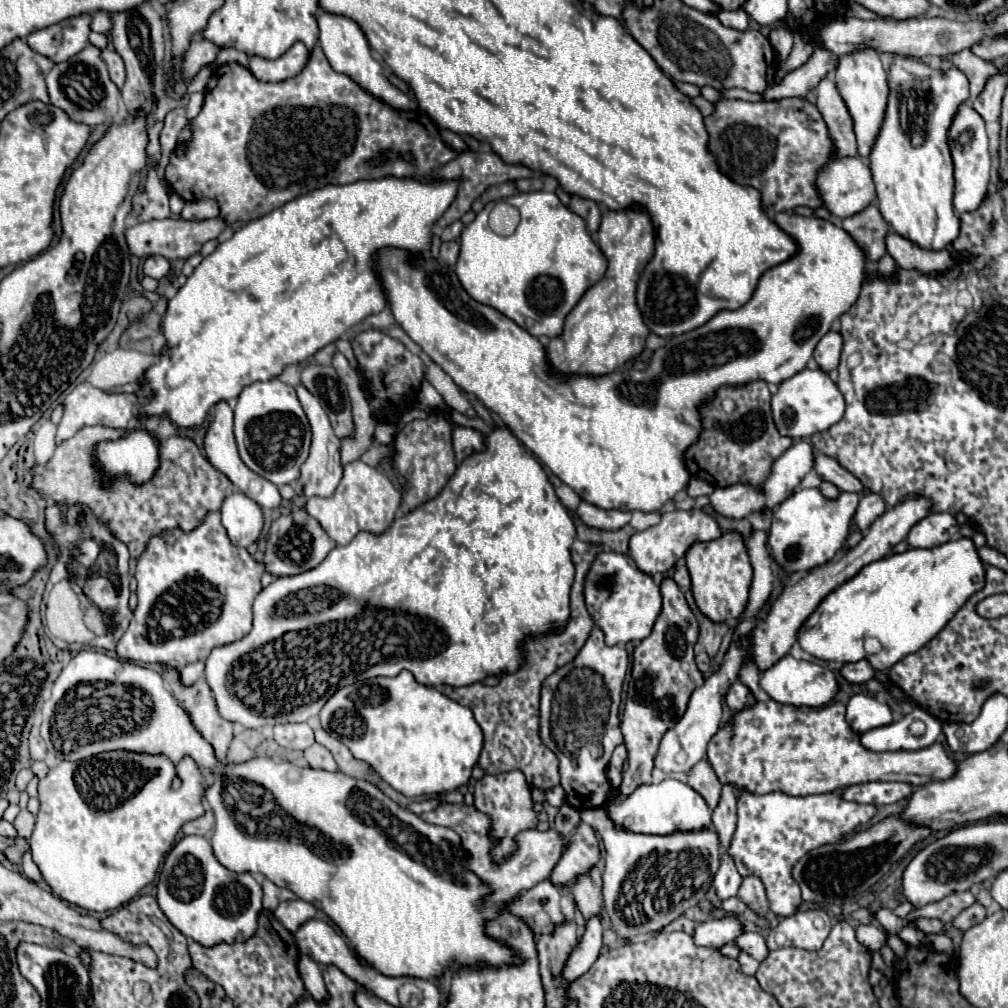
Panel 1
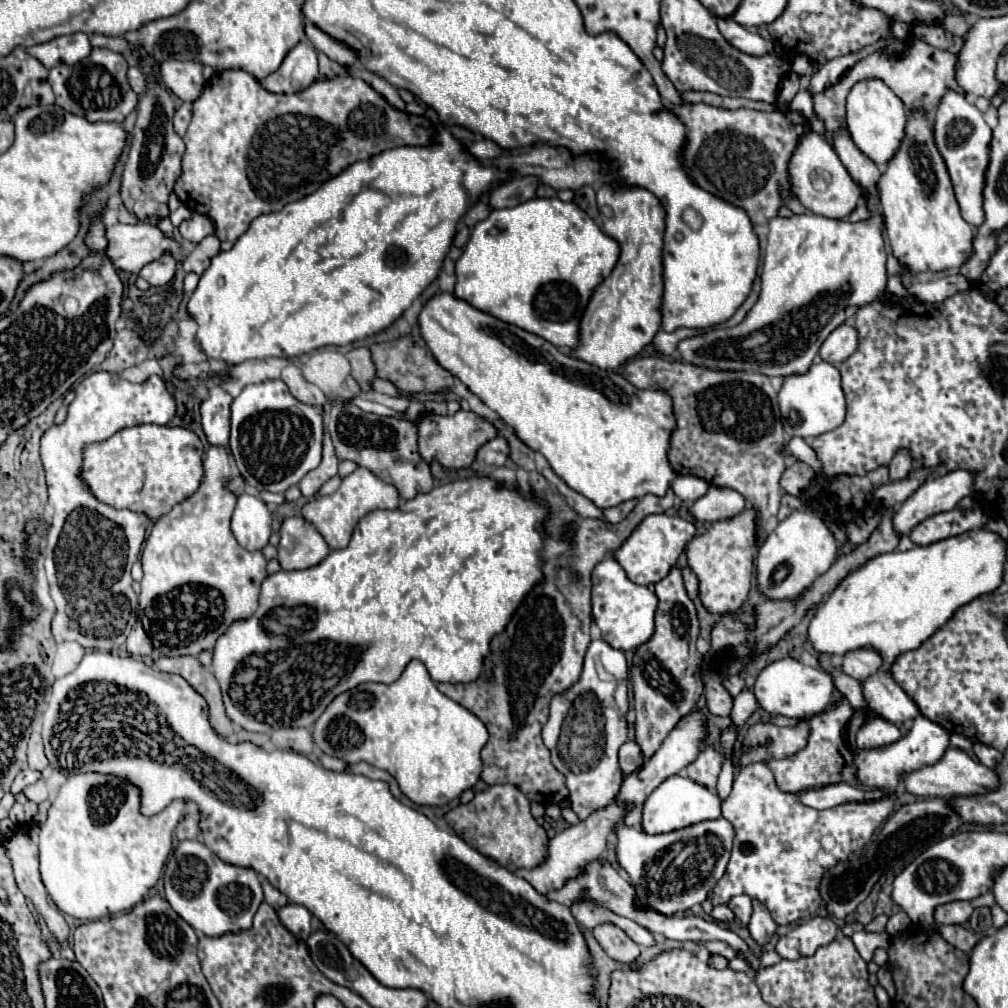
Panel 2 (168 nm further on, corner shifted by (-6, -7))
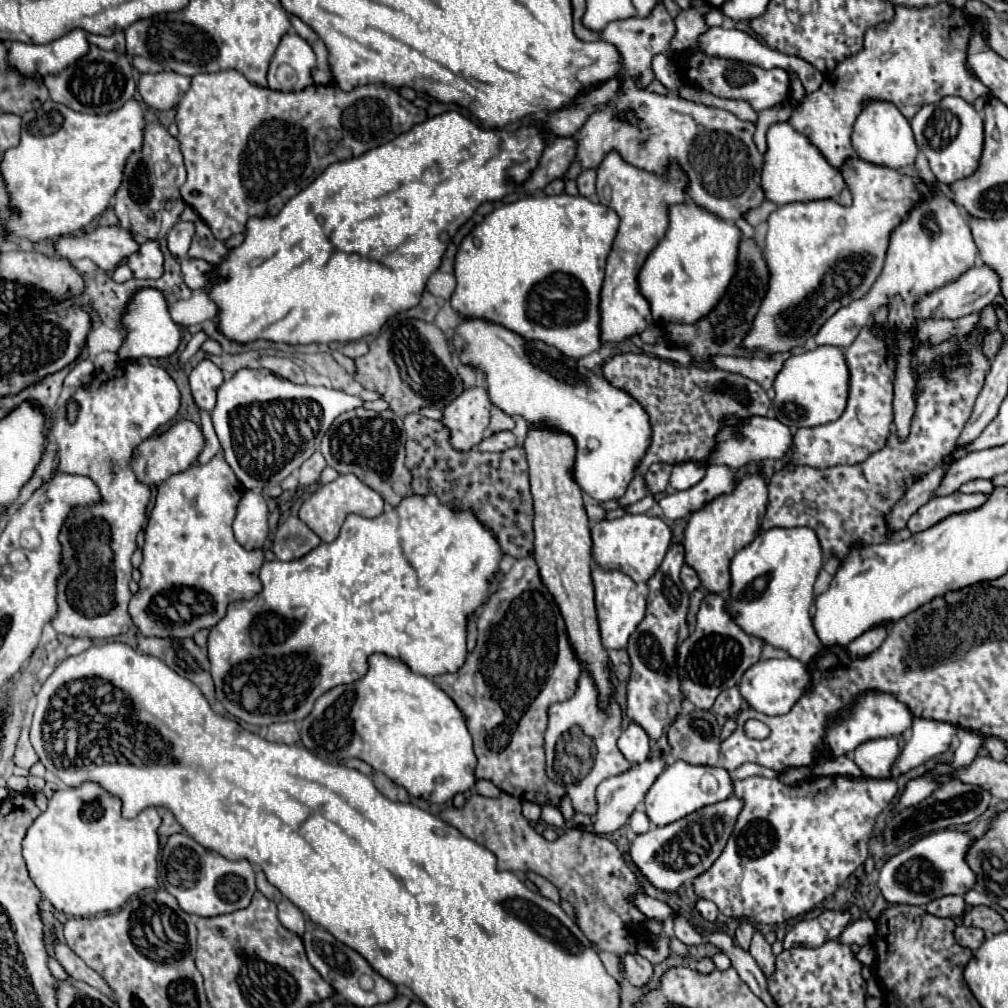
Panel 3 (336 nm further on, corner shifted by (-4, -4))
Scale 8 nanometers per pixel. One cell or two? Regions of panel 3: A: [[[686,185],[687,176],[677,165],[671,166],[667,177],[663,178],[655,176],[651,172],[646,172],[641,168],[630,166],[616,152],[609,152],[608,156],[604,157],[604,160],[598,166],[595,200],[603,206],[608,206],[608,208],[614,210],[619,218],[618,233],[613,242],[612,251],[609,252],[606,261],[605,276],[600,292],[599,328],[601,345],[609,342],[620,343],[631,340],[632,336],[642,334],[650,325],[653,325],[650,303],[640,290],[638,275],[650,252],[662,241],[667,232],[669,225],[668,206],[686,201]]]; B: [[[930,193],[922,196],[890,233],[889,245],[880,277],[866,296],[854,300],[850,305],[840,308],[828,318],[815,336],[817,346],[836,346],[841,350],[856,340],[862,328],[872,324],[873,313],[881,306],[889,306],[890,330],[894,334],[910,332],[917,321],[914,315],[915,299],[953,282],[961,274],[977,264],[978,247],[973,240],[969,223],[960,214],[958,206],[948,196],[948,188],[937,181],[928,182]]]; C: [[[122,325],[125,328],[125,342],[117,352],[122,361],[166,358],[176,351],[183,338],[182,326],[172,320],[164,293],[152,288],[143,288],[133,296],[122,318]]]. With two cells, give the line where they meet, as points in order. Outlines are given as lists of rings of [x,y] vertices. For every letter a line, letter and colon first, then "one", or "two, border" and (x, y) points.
A: one
B: one
C: one

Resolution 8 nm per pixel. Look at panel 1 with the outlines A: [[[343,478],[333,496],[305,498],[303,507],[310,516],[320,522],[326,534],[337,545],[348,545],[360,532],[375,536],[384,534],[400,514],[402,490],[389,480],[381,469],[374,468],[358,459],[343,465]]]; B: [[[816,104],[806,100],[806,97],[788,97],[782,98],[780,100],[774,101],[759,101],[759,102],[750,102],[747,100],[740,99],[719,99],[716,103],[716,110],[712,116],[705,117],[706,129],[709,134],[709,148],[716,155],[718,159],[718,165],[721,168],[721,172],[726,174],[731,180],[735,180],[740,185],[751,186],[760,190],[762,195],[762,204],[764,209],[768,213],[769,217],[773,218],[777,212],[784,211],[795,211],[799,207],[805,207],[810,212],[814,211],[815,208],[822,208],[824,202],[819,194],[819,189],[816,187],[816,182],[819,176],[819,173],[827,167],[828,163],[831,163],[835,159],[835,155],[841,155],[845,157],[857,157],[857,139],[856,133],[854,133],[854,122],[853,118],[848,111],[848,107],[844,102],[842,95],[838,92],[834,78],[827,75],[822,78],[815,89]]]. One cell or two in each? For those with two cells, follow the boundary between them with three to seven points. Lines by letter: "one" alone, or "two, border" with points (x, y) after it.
A: one
B: two, border (815, 104), (827, 126), (836, 153)

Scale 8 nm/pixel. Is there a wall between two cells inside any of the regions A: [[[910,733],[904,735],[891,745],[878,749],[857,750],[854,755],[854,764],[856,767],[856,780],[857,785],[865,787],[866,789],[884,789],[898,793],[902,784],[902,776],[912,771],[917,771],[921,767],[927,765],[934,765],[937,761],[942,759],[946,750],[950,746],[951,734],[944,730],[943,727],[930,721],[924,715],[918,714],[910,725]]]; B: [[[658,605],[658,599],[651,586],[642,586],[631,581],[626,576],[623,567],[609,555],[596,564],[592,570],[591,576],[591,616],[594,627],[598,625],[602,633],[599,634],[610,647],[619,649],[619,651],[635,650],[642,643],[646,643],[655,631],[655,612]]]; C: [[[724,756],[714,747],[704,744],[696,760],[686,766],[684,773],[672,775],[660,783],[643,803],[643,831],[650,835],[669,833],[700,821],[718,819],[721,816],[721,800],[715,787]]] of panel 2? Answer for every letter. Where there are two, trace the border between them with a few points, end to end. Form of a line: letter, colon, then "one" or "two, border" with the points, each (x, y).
A: one
B: one
C: two, border (683, 774), (699, 782), (714, 790)

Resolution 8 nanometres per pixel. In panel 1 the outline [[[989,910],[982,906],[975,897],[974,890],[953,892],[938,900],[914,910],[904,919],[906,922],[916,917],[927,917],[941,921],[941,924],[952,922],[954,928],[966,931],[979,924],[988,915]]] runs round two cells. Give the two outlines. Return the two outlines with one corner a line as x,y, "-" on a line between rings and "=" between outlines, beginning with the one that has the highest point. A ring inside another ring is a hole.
974,890
953,892
953,894
938,900
938,902
932,902
926,904
923,908
914,910
904,920
907,922
916,917
927,917
940,920
942,925
948,924
958,914
961,914
963,910
972,907
972,904
975,904
975,902
977,902
977,898
975,897
=
975,902
972,907
968,907
961,914
958,914
952,921
954,928
966,931
968,928
979,924
988,915
989,910
982,906
980,902

